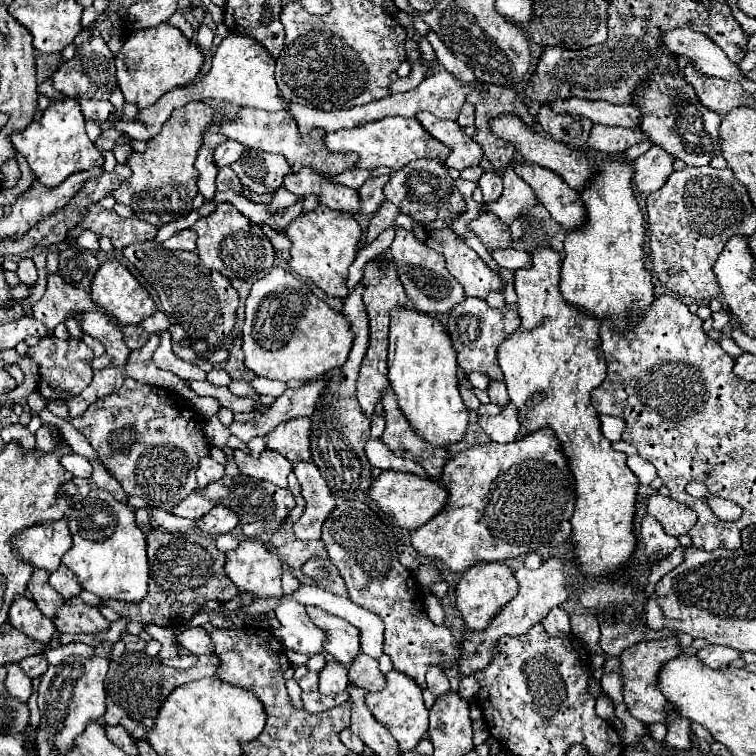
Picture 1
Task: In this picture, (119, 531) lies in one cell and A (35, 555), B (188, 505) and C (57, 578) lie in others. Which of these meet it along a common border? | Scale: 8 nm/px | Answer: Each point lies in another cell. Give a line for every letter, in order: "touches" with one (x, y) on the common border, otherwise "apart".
A: touches (71, 538)
B: apart
C: touches (73, 573)

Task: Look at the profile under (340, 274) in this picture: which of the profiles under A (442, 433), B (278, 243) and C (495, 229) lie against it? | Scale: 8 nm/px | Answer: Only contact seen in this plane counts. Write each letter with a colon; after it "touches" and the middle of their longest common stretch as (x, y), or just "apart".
A: apart
B: touches (289, 239)
C: apart

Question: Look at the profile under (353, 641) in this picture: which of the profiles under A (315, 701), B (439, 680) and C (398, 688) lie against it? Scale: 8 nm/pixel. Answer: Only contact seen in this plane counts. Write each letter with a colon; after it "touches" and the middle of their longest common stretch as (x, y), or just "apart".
A: apart
B: apart
C: apart

